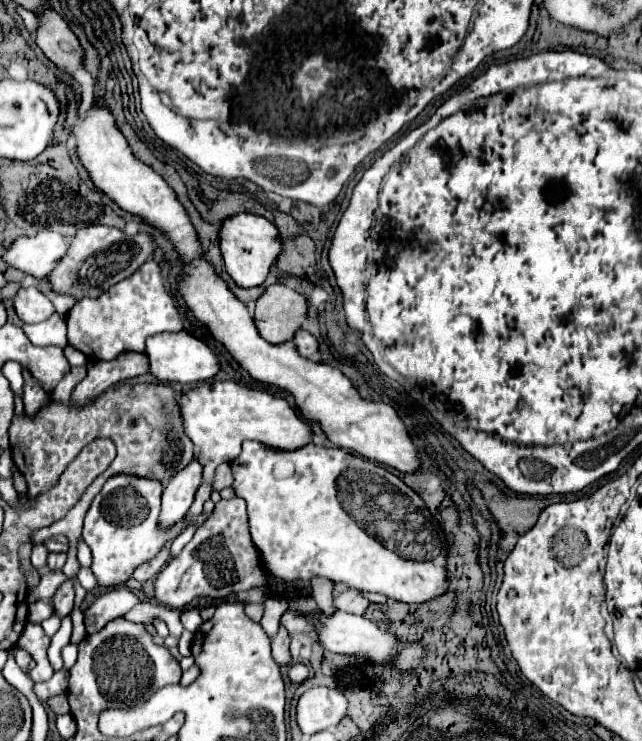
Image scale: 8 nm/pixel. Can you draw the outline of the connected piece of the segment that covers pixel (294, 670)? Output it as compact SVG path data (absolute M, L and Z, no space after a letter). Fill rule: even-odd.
M292 663L290 667L288 667L288 677L290 677L290 681L292 683L302 683L306 677L308 677L308 667L306 665L302 665L302 663Z

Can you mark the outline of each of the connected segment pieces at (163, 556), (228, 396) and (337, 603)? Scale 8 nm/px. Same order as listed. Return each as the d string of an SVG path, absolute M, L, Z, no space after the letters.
M168 541L168 543L158 551L158 555L154 555L150 561L138 565L138 567L134 569L134 573L132 573L132 577L134 577L136 581L140 581L140 583L152 579L152 577L162 569L162 565L170 559L170 545L172 545L172 541Z
M210 381L196 389L190 389L178 399L184 433L194 443L194 457L204 467L204 483L210 485L210 477L220 463L230 463L240 455L242 441L254 439L268 447L292 451L310 441L310 425L288 405L284 397L274 397L266 391L248 389L234 381Z
M348 589L348 591L344 591L344 593L334 597L334 607L342 609L346 613L362 615L366 611L366 607L368 607L368 599L362 595L362 591Z

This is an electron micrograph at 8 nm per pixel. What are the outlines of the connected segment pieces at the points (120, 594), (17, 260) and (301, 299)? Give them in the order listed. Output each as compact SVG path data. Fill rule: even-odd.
M112 589L106 595L98 597L90 609L84 611L84 625L86 625L86 633L98 631L100 627L104 627L108 621L126 615L136 603L140 603L140 599L130 591L130 589Z
M40 231L34 237L16 237L6 249L2 261L30 277L44 277L64 257L68 241L52 231Z
M284 283L266 287L256 299L254 323L268 343L282 343L294 337L306 319L306 297Z

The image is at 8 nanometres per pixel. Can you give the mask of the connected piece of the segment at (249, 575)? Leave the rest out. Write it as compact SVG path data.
M222 499L220 503L216 503L210 521L204 521L204 525L200 525L194 533L192 541L180 551L180 555L172 557L170 563L156 575L154 599L172 609L182 609L196 597L234 597L250 587L268 585L266 569L262 569L260 565L262 561L258 549L252 545L248 531L248 513L244 499Z

